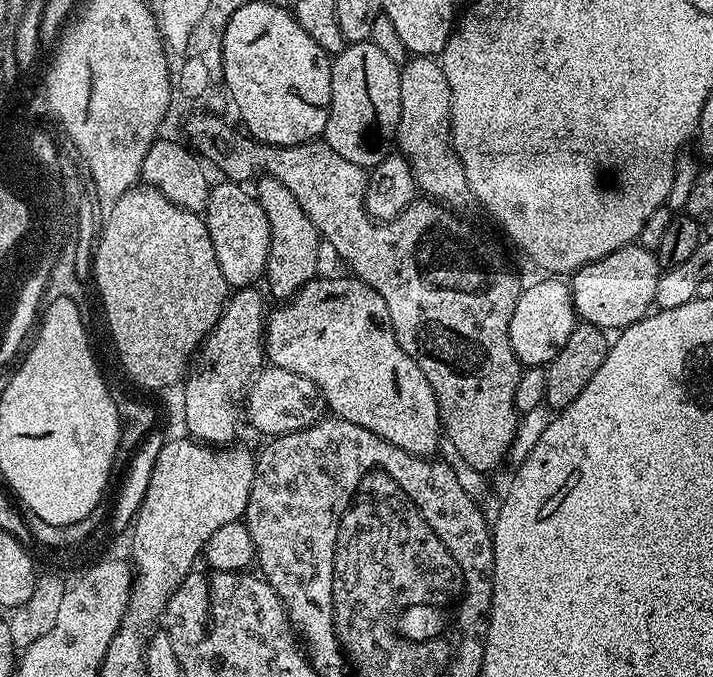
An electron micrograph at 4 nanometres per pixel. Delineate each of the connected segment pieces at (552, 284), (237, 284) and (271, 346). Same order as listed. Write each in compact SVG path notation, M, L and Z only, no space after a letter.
M560 278L540 279L544 280L521 291L514 318L510 318L510 346L514 346L514 354L524 366L547 366L566 345L578 323L571 287Z
M231 182L219 183L211 185L208 211L203 213L203 218L228 287L239 290L255 285L255 280L264 276L270 250L270 222L266 222L266 212L247 187Z
M317 278L311 280L306 286L302 286L291 300L277 303L275 305L276 309L273 312L271 309L267 313L264 326L264 350L267 363L271 367L290 370L294 374L310 378L310 382L314 382L314 386L318 386L327 411L333 417L345 420L346 422L354 422L354 426L362 426L366 430L378 434L378 438L382 438L386 442L390 442L394 446L398 446L415 456L423 456L425 458L435 457L437 455L436 447L439 446L440 440L442 444L442 429L440 426L438 401L436 400L434 390L430 386L430 382L426 382L426 374L422 374L422 370L418 370L418 362L414 362L414 358L410 358L410 354L406 354L406 350L402 350L402 346L398 346L398 338L394 334L392 323L390 322L390 314L386 310L386 302L382 302L379 294L370 286L362 283L361 280L355 278L347 279L323 280L323 278Z

